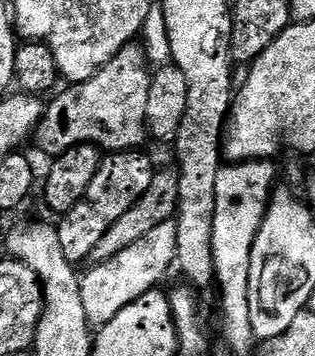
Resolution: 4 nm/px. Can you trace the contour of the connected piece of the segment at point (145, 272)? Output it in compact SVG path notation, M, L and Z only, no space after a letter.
M165 220L156 226L156 230L148 230L140 242L132 242L128 250L120 250L112 258L108 258L103 264L95 264L89 270L87 276L81 277L80 302L84 302L84 314L86 323L91 326L101 326L112 322L124 306L136 302L144 294L159 287L166 276L166 271L175 267L178 258L176 246L177 223L174 220Z

